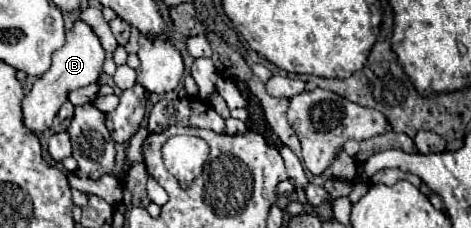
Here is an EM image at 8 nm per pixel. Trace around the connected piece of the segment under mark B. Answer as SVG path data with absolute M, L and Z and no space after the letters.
M76 20L72 24L72 28L66 30L66 44L60 50L54 52L50 70L46 74L42 74L34 82L32 90L24 96L22 110L24 110L24 122L26 122L26 126L34 134L42 134L46 128L50 128L52 120L54 120L54 116L58 112L58 108L68 100L68 94L72 90L98 82L98 78L102 74L104 56L106 56L106 52L102 48L98 36L92 32L92 28L86 22Z

